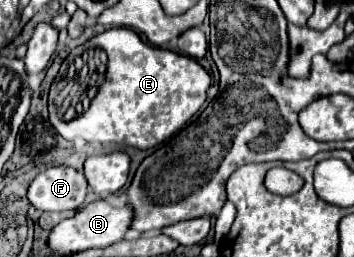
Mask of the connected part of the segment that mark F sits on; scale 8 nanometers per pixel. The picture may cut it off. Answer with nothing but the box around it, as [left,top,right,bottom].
[29,166,87,212]

